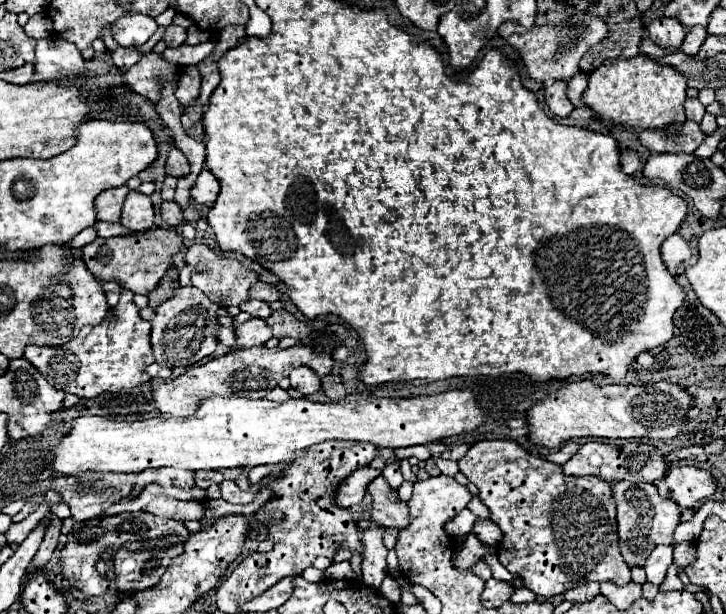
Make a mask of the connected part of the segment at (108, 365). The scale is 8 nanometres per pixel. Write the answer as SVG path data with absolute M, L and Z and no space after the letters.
M123 289L119 303L107 311L103 323L85 325L75 339L61 347L29 345L25 357L53 387L77 397L91 399L107 391L117 393L151 379L145 371L145 367L155 361L151 349L151 323L141 319L139 309L133 303L133 293Z

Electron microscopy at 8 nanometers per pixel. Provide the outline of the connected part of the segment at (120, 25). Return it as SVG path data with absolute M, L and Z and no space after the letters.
M125 15L115 23L115 39L123 47L139 47L143 45L159 25L153 17L147 15Z

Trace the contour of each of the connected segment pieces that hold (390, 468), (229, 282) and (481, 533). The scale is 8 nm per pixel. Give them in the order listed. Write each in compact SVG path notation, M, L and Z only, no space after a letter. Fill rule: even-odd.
M393 461L393 463L387 463L385 469L383 469L383 477L389 481L389 485L393 489L399 489L399 485L403 483L403 475L401 475L401 469L399 465Z
M193 243L193 245L189 247L189 251L187 251L187 255L185 255L185 263L193 265L193 267L201 263L201 265L207 267L205 273L197 273L197 275L195 275L195 271L193 271L191 283L193 283L197 289L201 289L211 301L219 303L221 307L231 307L231 305L239 305L239 303L243 303L243 301L247 301L247 299L249 299L249 287L259 281L259 275L257 275L253 269L249 269L247 265L243 265L241 261L237 261L237 259L225 255L225 253L215 253L215 251L209 249L207 245L199 245L199 243Z
M479 519L477 523L475 523L475 527L473 527L473 533L483 541L483 543L487 543L487 545L491 545L491 547L499 547L499 543L501 543L501 539L503 539L503 533L501 533L501 529L499 529L499 525L497 523L493 523L491 519Z

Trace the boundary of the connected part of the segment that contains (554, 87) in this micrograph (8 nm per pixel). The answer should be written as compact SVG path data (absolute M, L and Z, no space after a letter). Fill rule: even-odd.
M567 81L549 83L545 87L545 99L547 99L547 105L553 111L553 115L565 117L575 109L573 103L567 99Z

